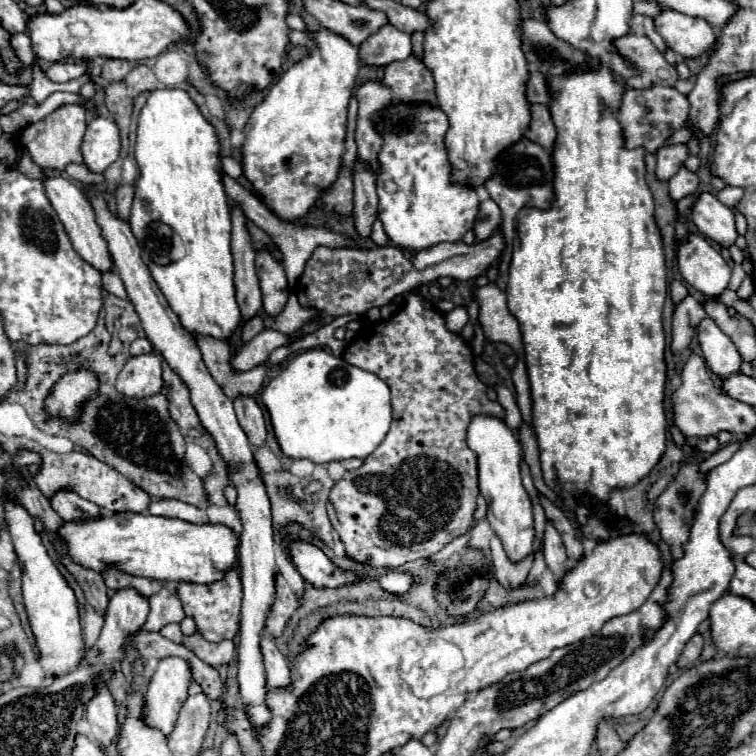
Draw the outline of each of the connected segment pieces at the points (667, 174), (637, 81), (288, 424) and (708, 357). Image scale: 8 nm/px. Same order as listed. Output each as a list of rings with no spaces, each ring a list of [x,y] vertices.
[[[672,144],[658,150],[658,164],[656,164],[656,178],[660,182],[668,182],[676,170],[682,166],[684,158],[688,158],[688,148],[684,144]]]
[[[628,34],[618,38],[618,52],[640,70],[640,76],[628,78],[630,88],[648,88],[648,86],[674,86],[678,80],[678,72],[672,64],[666,62],[664,54],[654,48],[654,44],[646,36]]]
[[[322,348],[292,358],[262,390],[262,402],[270,412],[282,452],[288,458],[308,458],[316,464],[368,458],[384,440],[392,422],[388,384]]]
[[[706,316],[698,324],[698,340],[704,352],[706,364],[718,378],[726,378],[740,370],[742,358],[734,342],[718,328],[718,324],[712,318]]]

